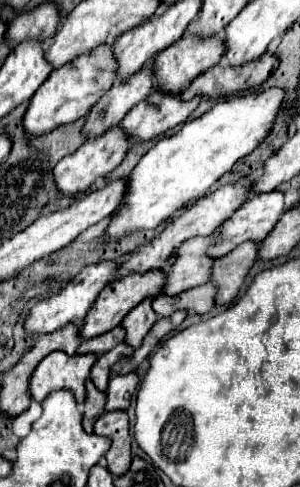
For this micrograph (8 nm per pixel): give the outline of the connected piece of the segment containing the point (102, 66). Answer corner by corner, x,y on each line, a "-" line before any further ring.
111,43
101,45
89,55
81,55
73,59
69,65
55,69
43,85
33,93
29,107
23,115
23,129
27,133
49,133
51,129
81,119
87,109
99,101
99,97
113,85
115,81
115,63
111,55

